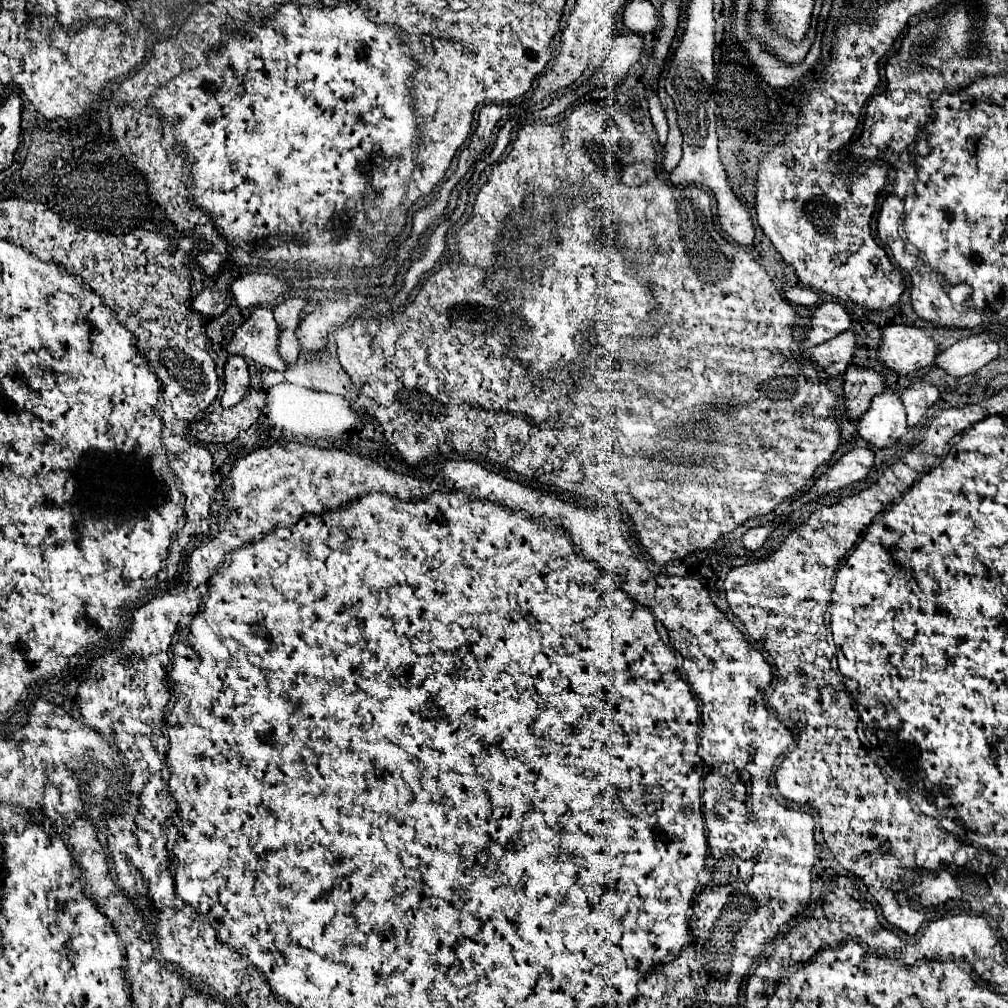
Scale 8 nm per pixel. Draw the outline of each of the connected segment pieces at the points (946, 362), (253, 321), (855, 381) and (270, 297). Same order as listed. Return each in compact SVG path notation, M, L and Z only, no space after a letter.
M972 334L936 356L936 368L952 378L974 374L998 356L998 342L988 334Z
M256 308L252 316L234 332L232 342L228 344L230 354L250 358L256 364L284 372L286 364L278 358L278 326L270 308Z
M850 366L844 372L844 386L842 386L846 418L850 422L856 422L862 416L862 412L866 412L866 408L870 406L870 400L882 390L884 390L882 374L868 368Z
M246 274L232 282L232 294L238 304L238 308L250 308L250 306L266 306L274 302L278 296L286 292L284 282L280 282L272 274Z

